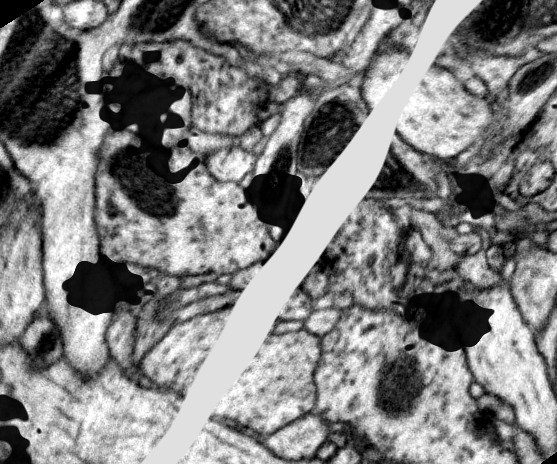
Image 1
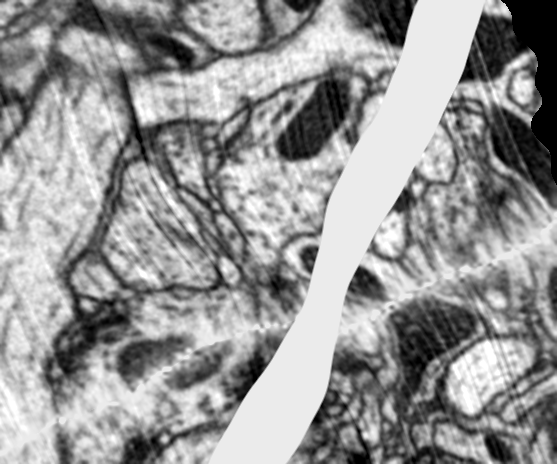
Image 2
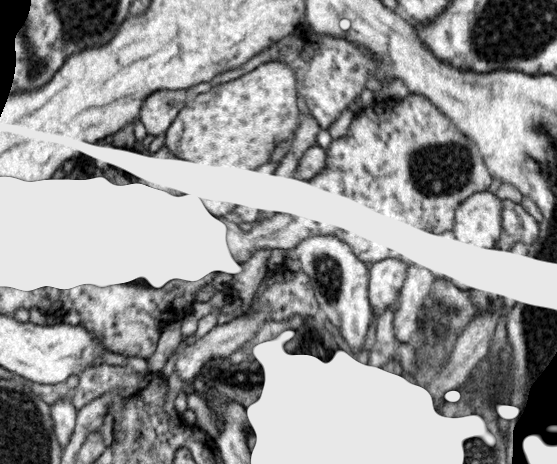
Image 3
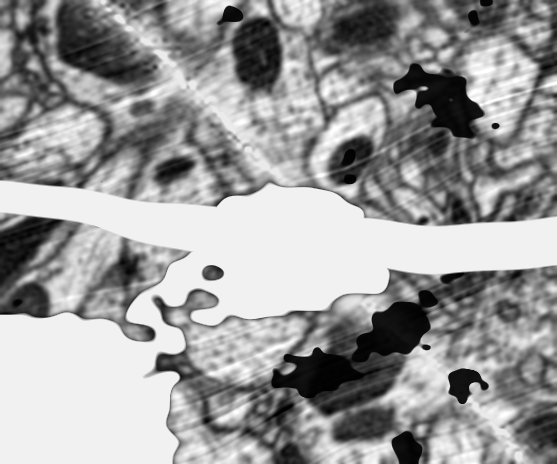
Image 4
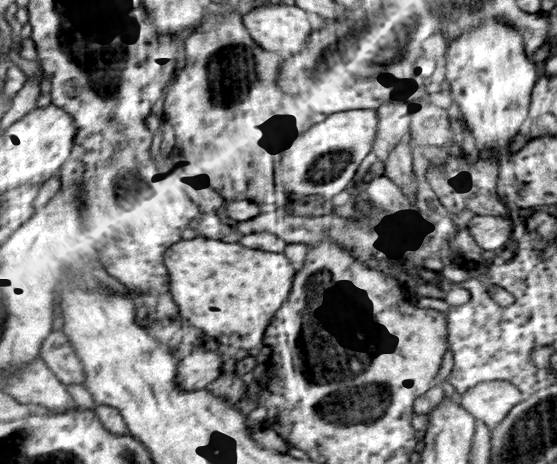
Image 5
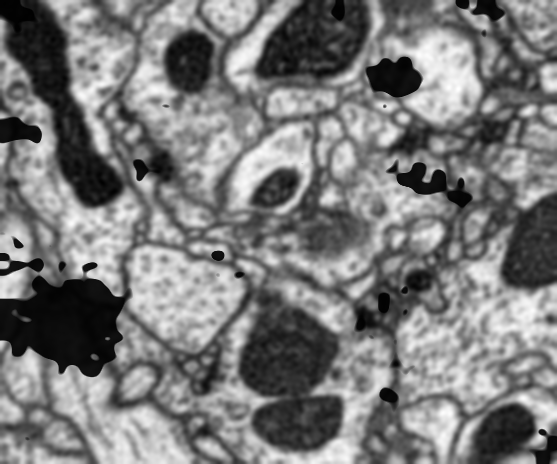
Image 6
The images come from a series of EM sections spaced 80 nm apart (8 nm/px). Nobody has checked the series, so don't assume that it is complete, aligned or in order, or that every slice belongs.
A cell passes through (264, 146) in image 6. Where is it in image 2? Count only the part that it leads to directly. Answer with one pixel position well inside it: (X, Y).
(361, 275)

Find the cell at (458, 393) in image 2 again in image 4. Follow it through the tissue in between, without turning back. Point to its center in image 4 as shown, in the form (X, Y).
(499, 80)

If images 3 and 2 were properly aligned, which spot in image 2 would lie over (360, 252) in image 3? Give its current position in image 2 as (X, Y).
(311, 223)

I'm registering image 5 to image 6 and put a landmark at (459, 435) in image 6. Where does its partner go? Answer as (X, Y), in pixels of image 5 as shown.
(510, 420)

